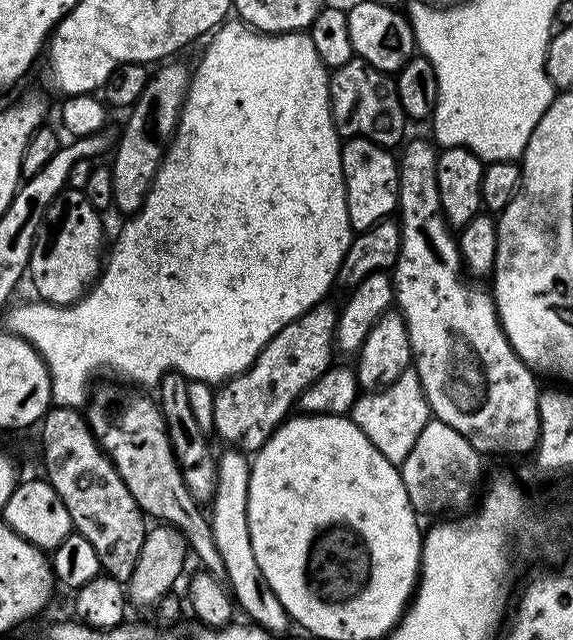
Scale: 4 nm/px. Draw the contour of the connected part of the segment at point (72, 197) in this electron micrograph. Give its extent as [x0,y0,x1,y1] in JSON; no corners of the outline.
[28,190,104,305]

